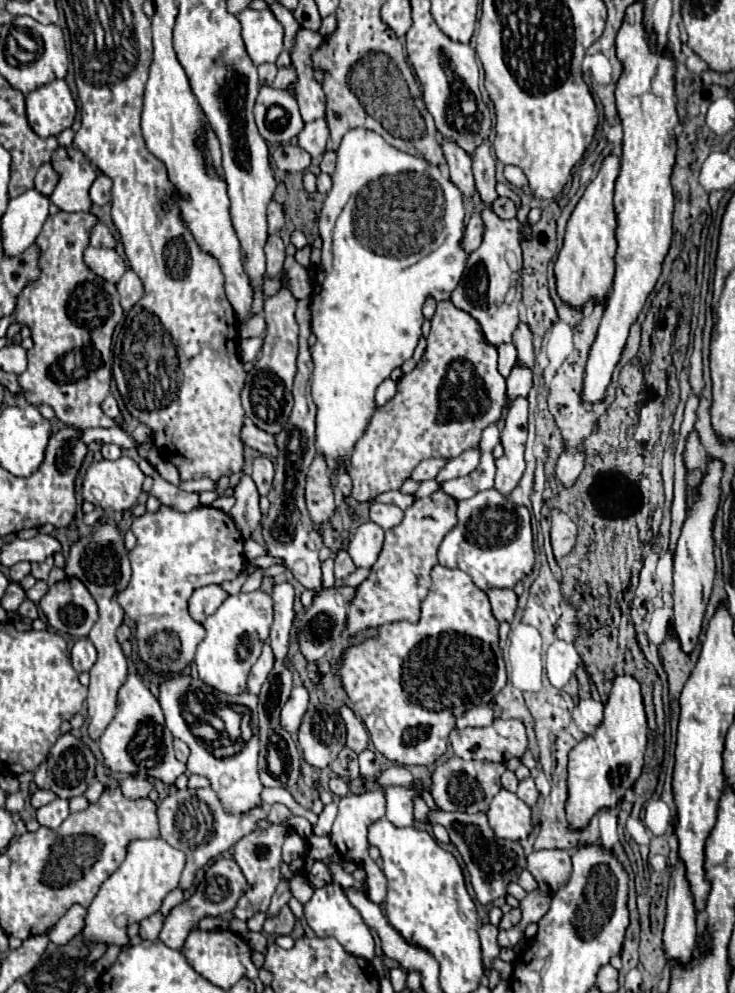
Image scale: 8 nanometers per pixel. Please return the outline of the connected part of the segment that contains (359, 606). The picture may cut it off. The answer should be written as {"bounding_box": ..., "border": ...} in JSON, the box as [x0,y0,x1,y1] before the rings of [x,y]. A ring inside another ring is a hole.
{"bounding_box":[348,490,456,636],"border":[[[436,490],[432,496],[416,500],[406,508],[404,520],[386,530],[382,552],[374,562],[370,576],[356,588],[356,598],[348,612],[350,636],[358,634],[362,628],[380,628],[400,620],[414,624],[420,620],[420,604],[430,588],[430,570],[438,562],[438,544],[456,522],[456,500],[442,490]]]}

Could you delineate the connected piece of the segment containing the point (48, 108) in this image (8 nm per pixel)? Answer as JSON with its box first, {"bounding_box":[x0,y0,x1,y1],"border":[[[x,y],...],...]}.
{"bounding_box":[26,80,76,138],"border":[[[52,80],[26,96],[26,112],[34,132],[46,138],[72,126],[76,104],[68,84],[64,80]]]}

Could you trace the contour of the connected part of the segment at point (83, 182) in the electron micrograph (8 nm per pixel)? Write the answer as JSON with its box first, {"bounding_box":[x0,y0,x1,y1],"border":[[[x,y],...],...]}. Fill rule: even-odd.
{"bounding_box":[50,146,98,212],"border":[[[58,146],[50,164],[58,174],[58,184],[50,196],[50,202],[64,212],[88,212],[92,208],[88,190],[94,176],[98,176],[96,168],[74,146]]]}

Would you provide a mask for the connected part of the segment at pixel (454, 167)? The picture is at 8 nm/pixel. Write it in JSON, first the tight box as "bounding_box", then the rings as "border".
{"bounding_box":[438,136,476,196],"border":[[[438,136],[438,142],[444,150],[444,158],[450,168],[450,180],[462,190],[462,194],[472,196],[476,192],[476,186],[474,186],[470,156],[454,140],[450,140],[446,136]]]}

